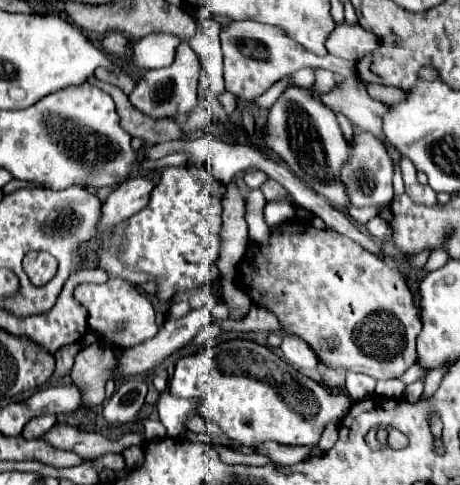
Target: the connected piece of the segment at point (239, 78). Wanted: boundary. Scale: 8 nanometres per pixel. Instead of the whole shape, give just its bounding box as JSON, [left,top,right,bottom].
[221,22,315,100]

